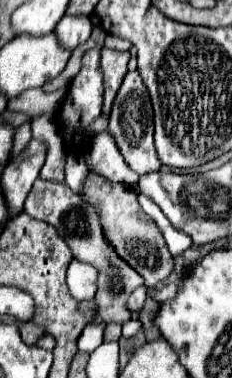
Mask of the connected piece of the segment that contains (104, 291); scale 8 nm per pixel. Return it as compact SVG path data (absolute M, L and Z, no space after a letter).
M37 179L25 201L25 213L29 213L39 221L51 223L71 247L73 257L97 269L97 293L93 297L97 309L91 317L91 325L97 325L97 323L123 325L125 321L129 321L131 311L127 309L127 299L139 285L143 285L143 277L139 277L139 273L133 267L129 267L127 263L123 263L123 259L119 259L119 255L115 255L115 247L111 247L107 243L107 237L103 235L99 211L95 211L91 203L87 203L79 193L71 191L65 183Z

